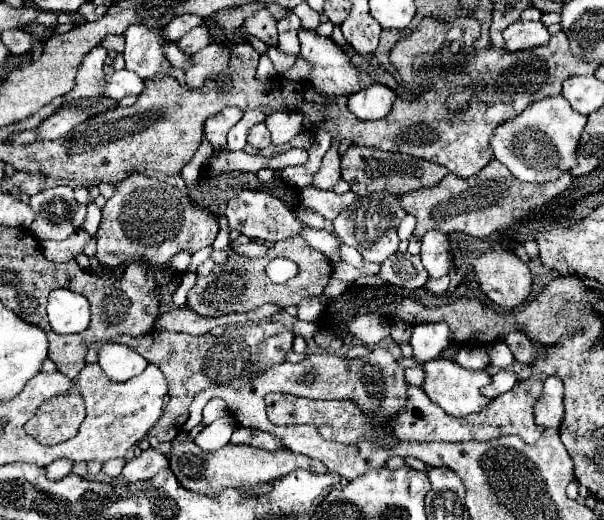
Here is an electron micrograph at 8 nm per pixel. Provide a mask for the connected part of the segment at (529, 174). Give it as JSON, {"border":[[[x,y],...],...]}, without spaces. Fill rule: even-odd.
{"border":[[[563,96],[543,98],[527,106],[511,122],[501,124],[491,138],[491,150],[495,158],[503,162],[515,178],[523,182],[551,182],[563,172],[569,172],[577,164],[577,146],[587,116],[569,108]]]}

